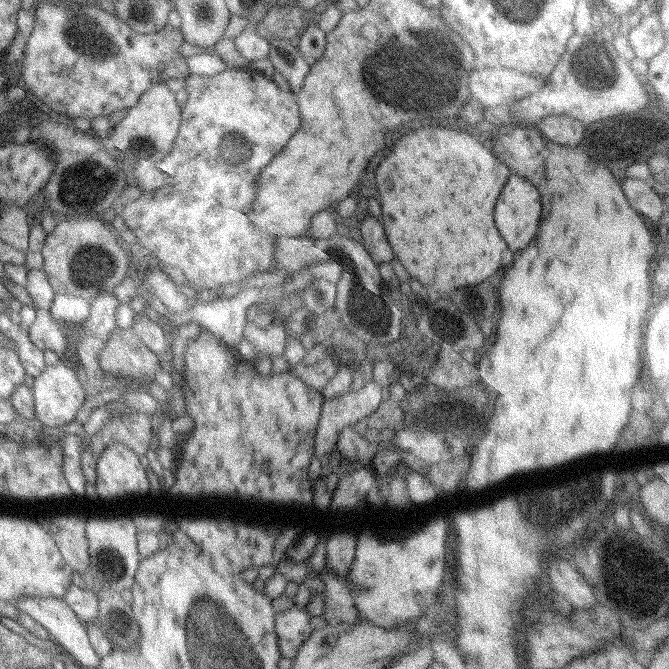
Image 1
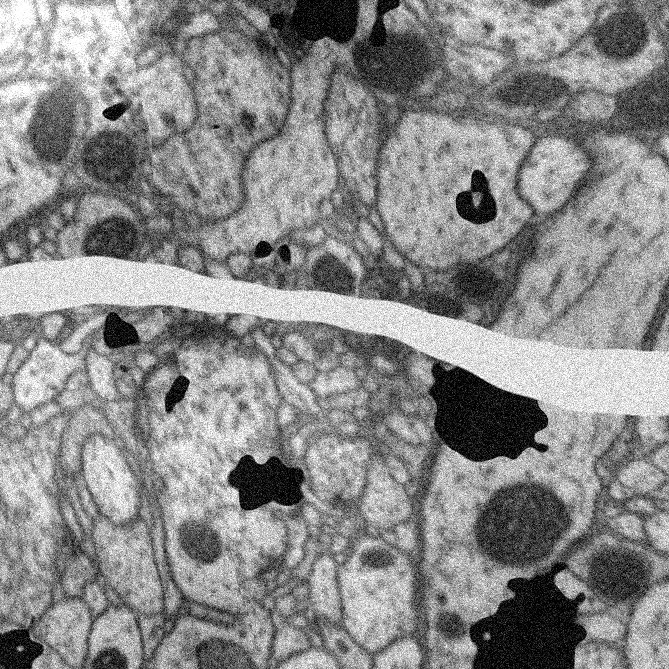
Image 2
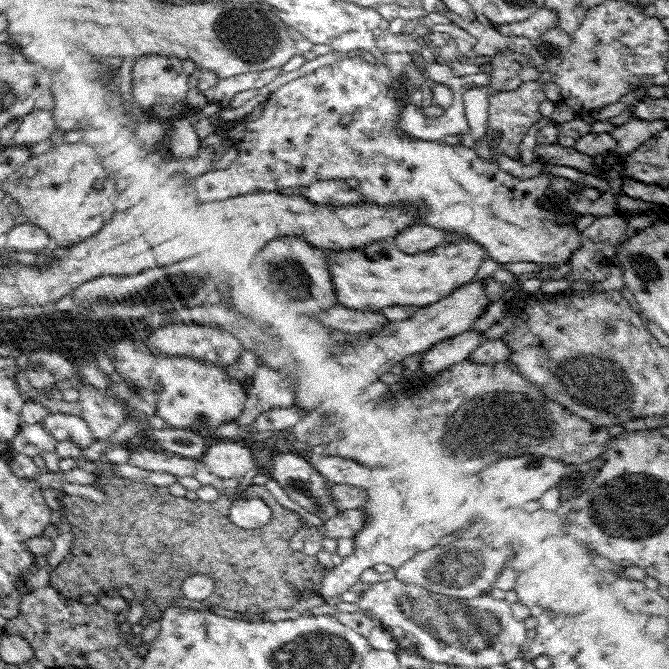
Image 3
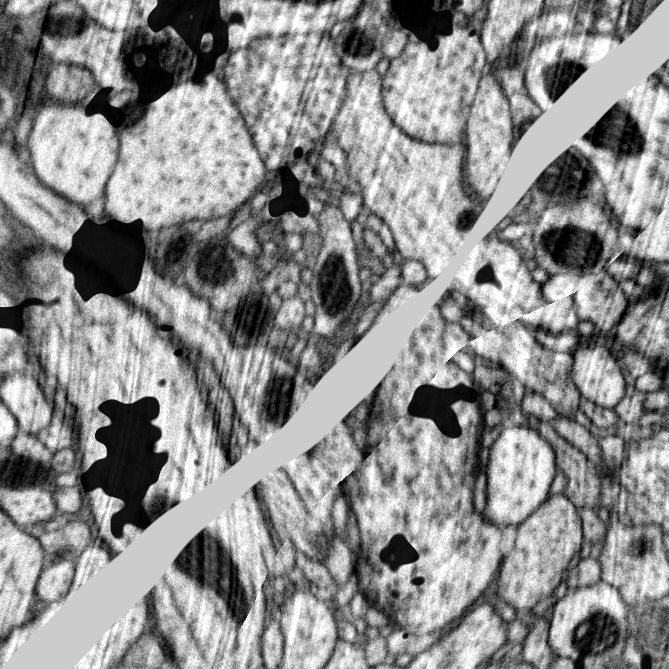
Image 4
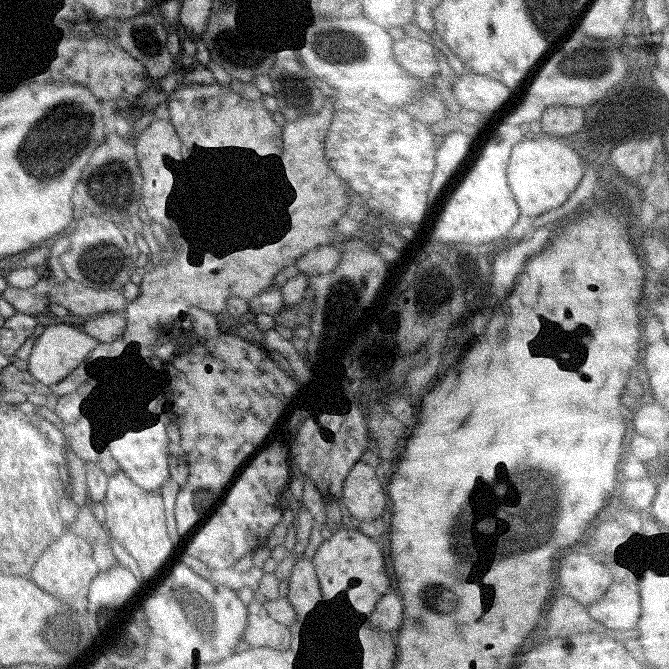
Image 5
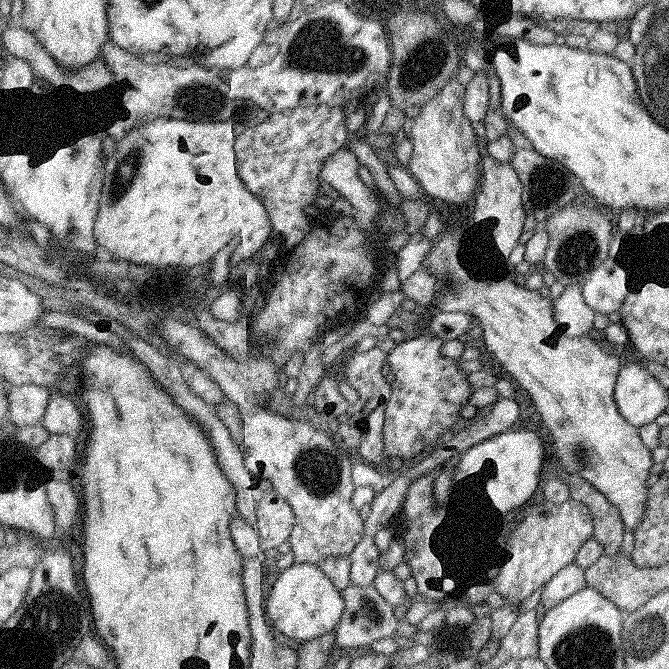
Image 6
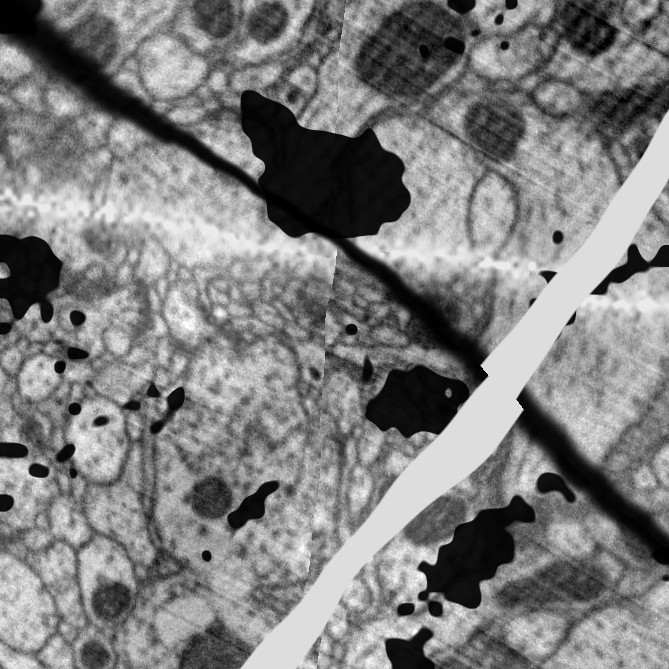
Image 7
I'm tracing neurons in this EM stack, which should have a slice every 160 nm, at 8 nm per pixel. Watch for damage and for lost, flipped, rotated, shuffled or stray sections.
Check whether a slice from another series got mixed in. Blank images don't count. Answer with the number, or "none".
3

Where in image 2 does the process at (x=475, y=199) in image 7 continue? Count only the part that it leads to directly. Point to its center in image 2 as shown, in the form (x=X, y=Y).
(x=554, y=173)

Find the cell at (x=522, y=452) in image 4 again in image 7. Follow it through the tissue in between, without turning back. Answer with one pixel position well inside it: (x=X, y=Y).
(x=95, y=433)

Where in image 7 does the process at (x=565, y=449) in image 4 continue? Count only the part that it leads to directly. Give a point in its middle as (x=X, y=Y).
(x=121, y=382)

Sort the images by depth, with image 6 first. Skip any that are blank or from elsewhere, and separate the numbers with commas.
6, 4, 5, 2, 1, 7

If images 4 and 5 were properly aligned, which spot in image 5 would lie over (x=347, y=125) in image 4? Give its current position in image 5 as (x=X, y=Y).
(x=324, y=180)

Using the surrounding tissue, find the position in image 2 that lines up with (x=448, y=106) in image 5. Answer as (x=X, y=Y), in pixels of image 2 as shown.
(x=414, y=72)

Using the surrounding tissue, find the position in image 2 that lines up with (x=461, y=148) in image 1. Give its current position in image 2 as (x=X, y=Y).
(x=457, y=133)

